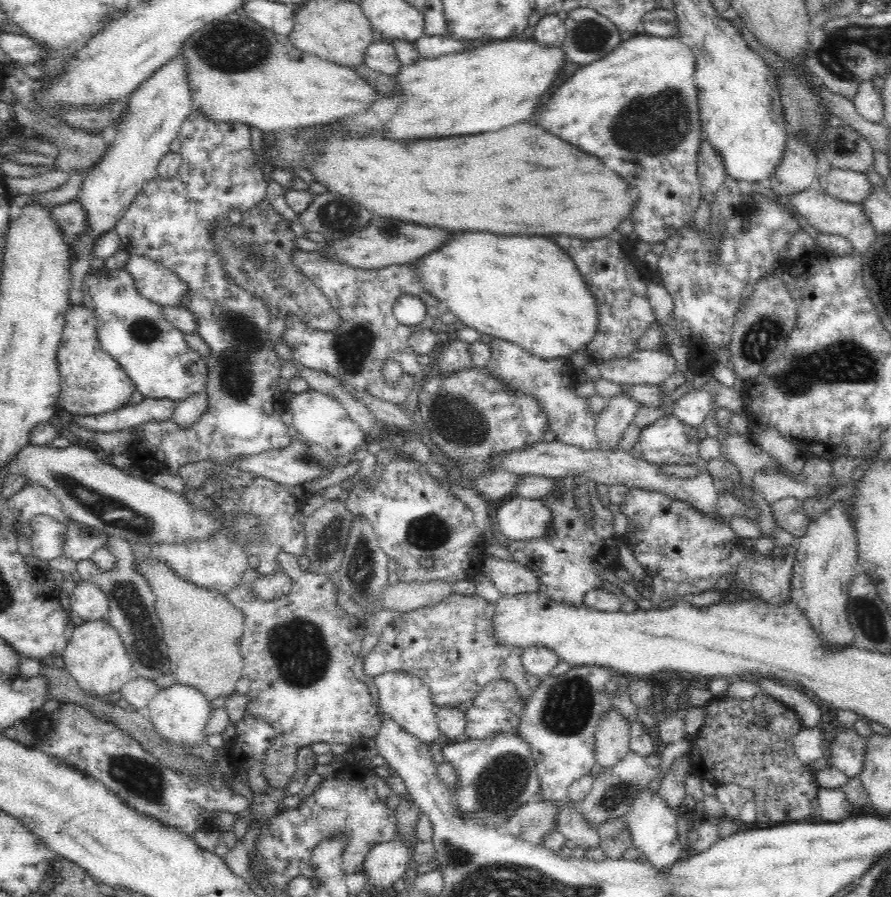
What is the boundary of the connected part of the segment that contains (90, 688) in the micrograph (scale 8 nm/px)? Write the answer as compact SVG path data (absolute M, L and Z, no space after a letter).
M107 618L84 621L84 624L77 626L62 655L68 674L88 694L101 697L113 694L133 677L133 662L118 631Z

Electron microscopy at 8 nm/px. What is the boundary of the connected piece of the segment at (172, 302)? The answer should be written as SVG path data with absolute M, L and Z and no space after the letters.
M132 255L124 270L130 272L138 293L155 304L181 307L187 298L186 283L150 258Z

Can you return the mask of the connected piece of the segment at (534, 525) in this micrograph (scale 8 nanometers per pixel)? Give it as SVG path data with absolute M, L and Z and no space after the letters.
M512 496L493 514L501 532L513 540L538 540L552 530L552 512L540 500Z

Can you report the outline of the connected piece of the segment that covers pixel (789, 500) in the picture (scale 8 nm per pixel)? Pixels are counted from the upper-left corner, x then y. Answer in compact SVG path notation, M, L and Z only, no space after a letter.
M787 496L773 503L771 508L777 526L796 537L801 537L808 530L811 520L804 511L803 501L794 496Z

